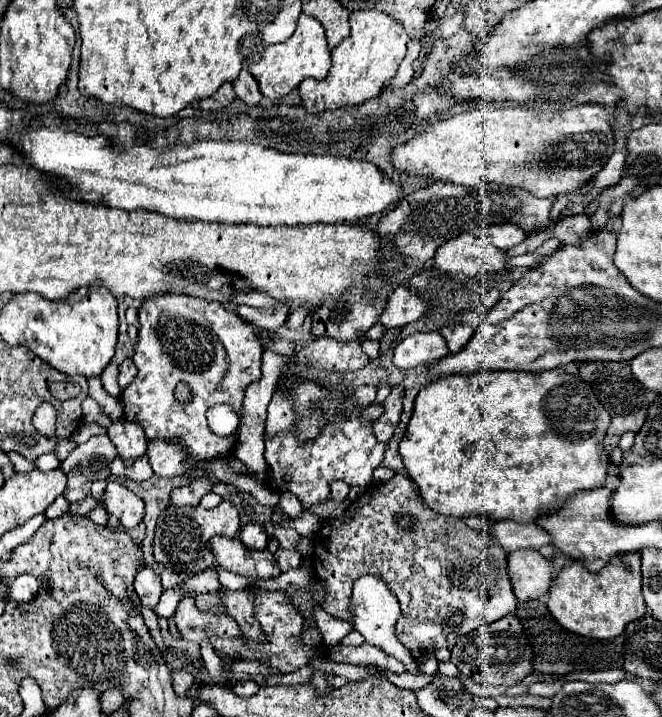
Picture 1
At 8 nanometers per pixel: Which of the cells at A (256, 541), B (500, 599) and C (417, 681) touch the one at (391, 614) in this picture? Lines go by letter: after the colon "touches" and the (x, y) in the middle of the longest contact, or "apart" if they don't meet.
A: apart
B: touches (394, 596)
C: touches (412, 673)

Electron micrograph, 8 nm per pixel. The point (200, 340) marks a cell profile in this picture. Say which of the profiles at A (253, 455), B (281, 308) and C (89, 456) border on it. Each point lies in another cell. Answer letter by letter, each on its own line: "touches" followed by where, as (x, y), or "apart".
A: touches (252, 381)
B: touches (246, 321)
C: apart

